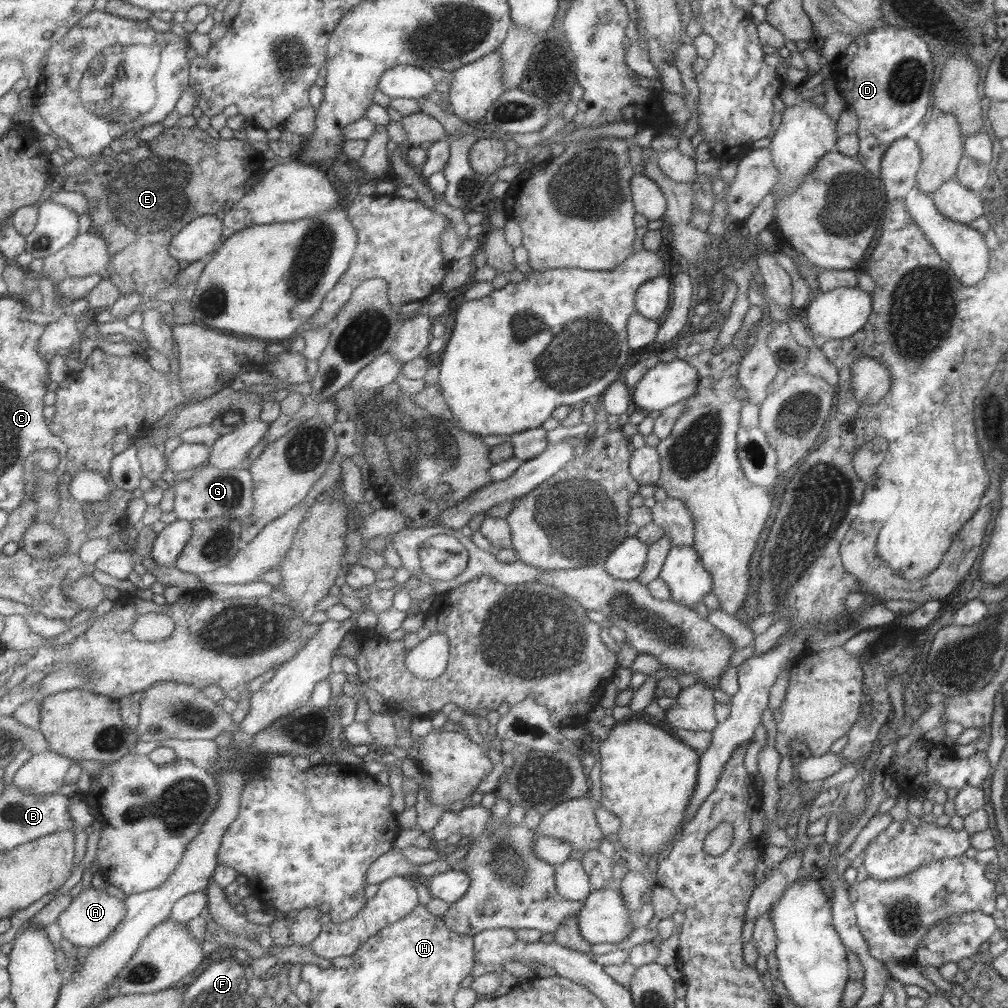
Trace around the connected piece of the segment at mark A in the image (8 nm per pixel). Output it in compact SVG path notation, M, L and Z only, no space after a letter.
M92 887L86 890L84 888L80 894L75 896L74 903L60 916L59 924L66 939L78 947L92 949L106 942L116 932L128 913L127 902L108 894L106 889Z

